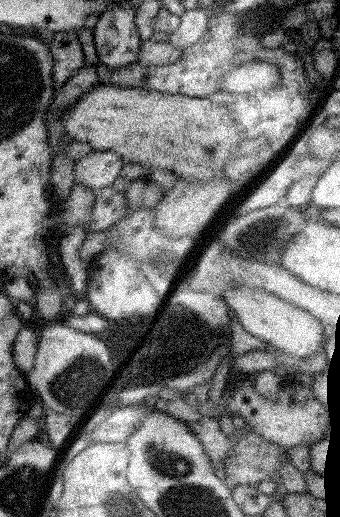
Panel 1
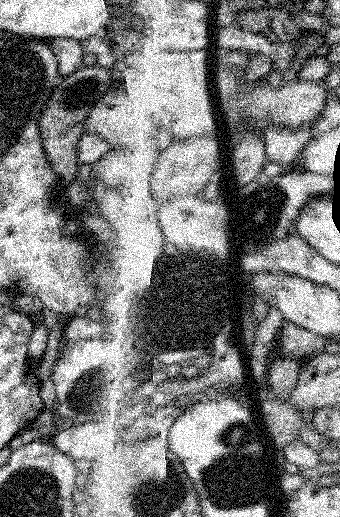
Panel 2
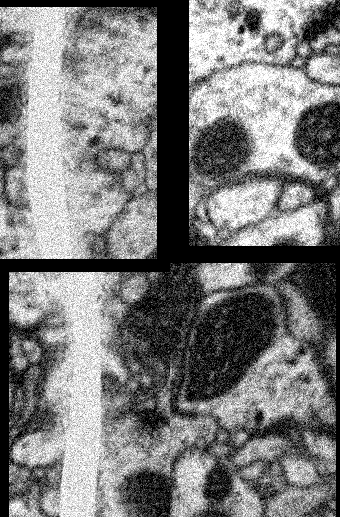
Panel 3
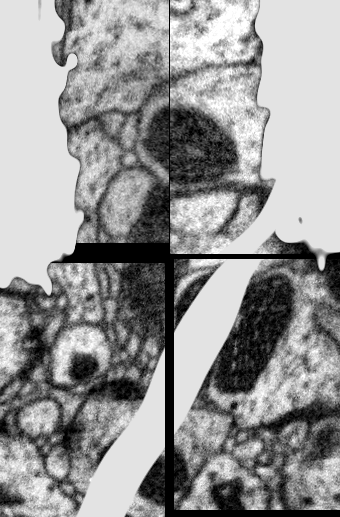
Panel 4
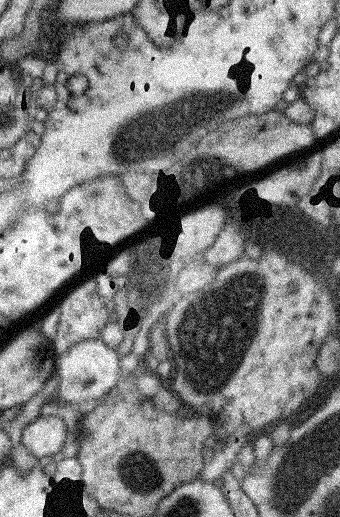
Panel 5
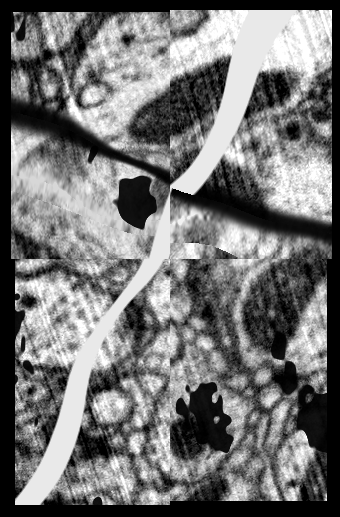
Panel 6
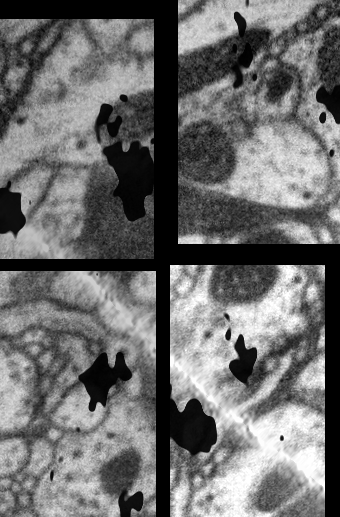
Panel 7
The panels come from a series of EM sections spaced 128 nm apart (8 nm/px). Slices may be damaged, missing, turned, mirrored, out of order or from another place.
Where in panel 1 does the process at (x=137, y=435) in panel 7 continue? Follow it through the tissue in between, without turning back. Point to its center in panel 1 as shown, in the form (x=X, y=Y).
(x=99, y=513)

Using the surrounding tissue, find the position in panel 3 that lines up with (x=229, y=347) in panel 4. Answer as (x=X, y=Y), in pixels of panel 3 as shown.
(x=202, y=352)

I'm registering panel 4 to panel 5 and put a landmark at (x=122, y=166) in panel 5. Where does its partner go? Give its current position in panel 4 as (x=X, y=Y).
(x=110, y=104)

